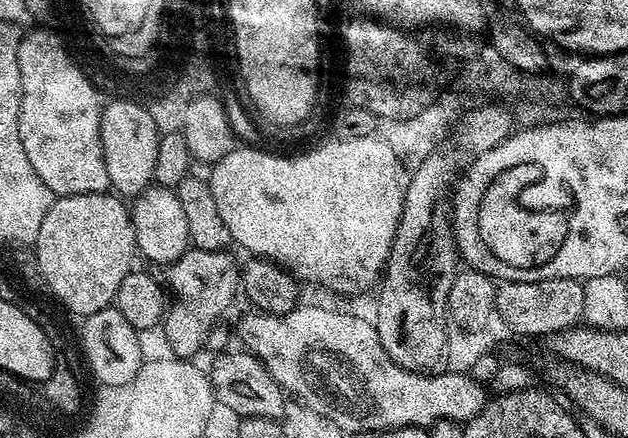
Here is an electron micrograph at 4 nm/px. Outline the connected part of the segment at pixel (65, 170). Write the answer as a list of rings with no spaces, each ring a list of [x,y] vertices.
[[[38,26],[27,31],[18,47],[18,65],[20,66],[20,86],[22,101],[20,102],[20,142],[24,142],[24,154],[28,154],[28,162],[32,162],[32,170],[40,174],[40,182],[48,186],[55,197],[72,194],[96,194],[110,188],[108,166],[104,166],[104,154],[100,142],[100,118],[104,107],[98,101],[98,88],[78,67],[77,61],[67,51],[61,35],[57,31],[45,32],[45,27]]]

